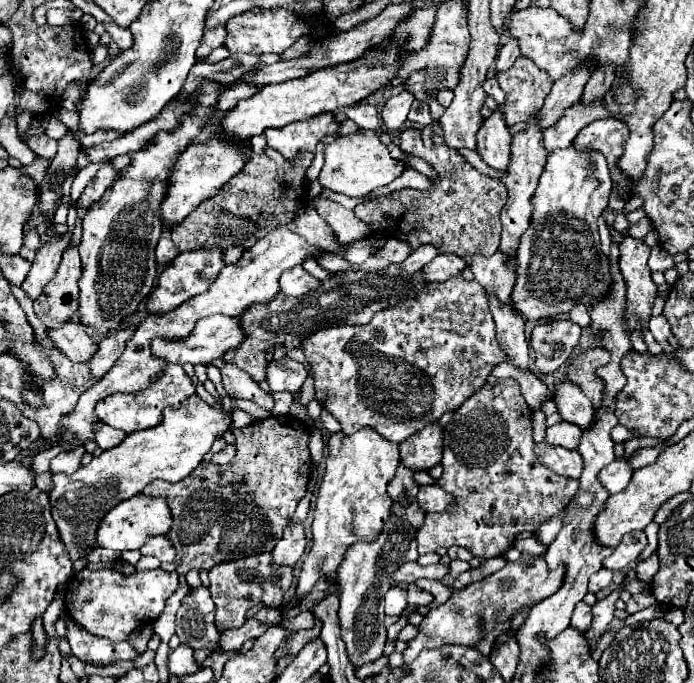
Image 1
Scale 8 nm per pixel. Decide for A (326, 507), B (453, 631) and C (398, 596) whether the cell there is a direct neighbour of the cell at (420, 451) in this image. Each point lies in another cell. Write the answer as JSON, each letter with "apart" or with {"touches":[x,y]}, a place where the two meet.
{"A":{"touches":[399,453]},"B":"apart","C":"apart"}

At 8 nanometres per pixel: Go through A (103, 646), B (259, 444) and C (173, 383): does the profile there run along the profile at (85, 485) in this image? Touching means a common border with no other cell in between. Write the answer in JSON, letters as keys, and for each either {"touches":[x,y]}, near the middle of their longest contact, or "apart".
{"A":"apart","B":{"touches":[169,481]},"C":{"touches":[163,415]}}

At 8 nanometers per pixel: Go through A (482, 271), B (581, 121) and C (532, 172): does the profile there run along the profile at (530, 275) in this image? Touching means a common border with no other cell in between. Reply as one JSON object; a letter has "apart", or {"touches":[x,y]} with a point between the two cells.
{"A":{"touches":[515,280]},"B":{"touches":[560,148]},"C":{"touches":[533,205]}}

